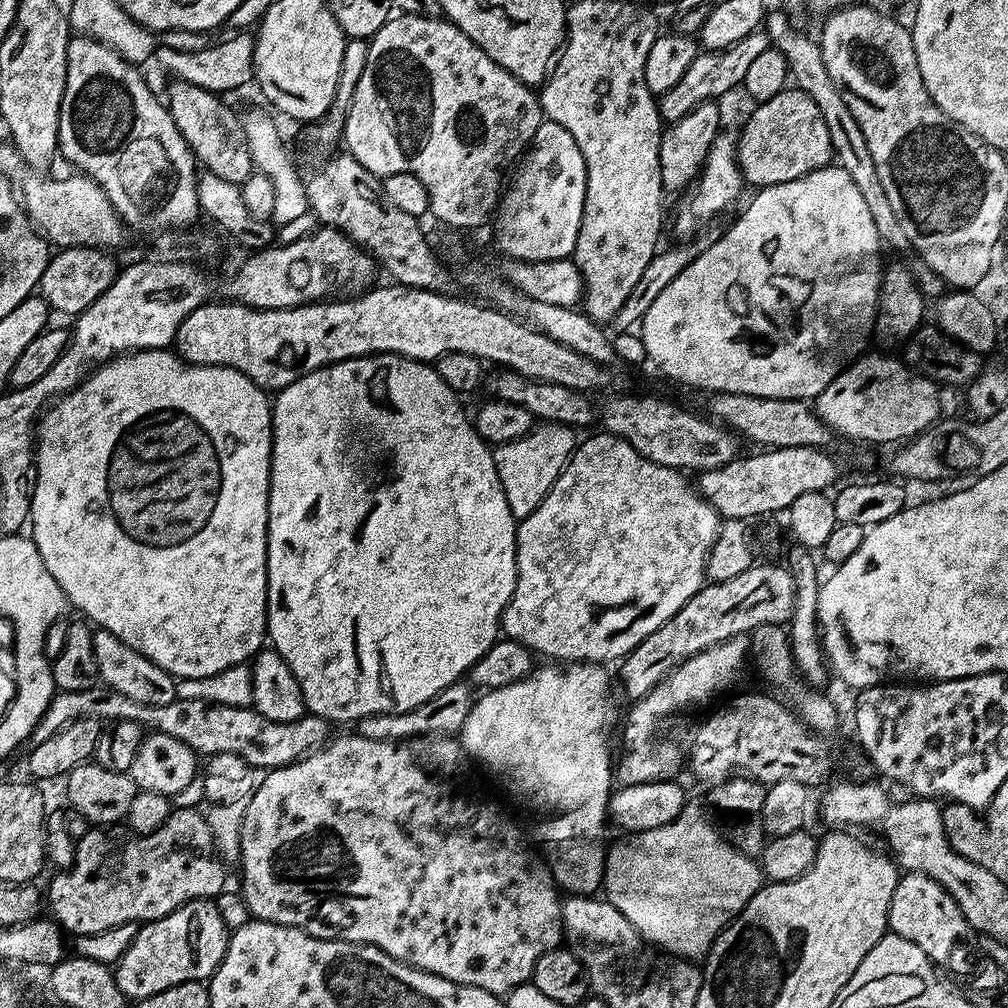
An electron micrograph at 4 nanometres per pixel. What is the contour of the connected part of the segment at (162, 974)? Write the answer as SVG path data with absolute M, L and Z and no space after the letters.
M212 898L191 900L162 918L141 923L134 942L114 965L118 990L135 1002L162 994L162 990L182 982L207 982L226 954L229 935L230 929Z

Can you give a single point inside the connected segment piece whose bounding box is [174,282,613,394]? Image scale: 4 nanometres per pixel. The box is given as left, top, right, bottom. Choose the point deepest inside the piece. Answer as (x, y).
(273, 347)

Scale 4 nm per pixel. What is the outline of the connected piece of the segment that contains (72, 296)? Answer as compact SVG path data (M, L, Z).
M62 248L49 259L40 279L38 294L53 313L75 318L86 310L116 280L118 263L111 251L103 248Z

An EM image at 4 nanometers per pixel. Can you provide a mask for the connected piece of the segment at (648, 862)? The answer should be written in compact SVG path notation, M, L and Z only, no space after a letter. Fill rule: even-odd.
M689 814L685 815L683 818L672 821L668 825L658 826L657 829L646 830L645 832L639 833L639 835L629 835L627 837L629 840L625 844L616 844L613 848L611 845L607 849L606 859L604 861L604 883L602 888L606 893L607 900L640 931L641 936L649 944L681 958L696 958L692 956L703 957L708 949L711 948L716 937L720 935L720 931L729 924L733 916L737 916L743 910L746 902L750 902L752 895L762 887L762 869L759 863L753 857L745 856L742 852L737 852L709 821L708 824L704 820L695 820Z

